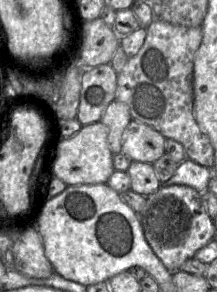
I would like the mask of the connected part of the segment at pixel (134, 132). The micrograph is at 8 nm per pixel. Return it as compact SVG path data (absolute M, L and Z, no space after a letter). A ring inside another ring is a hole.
M131 120L123 135L122 152L131 161L153 164L165 153L165 141L151 126Z

